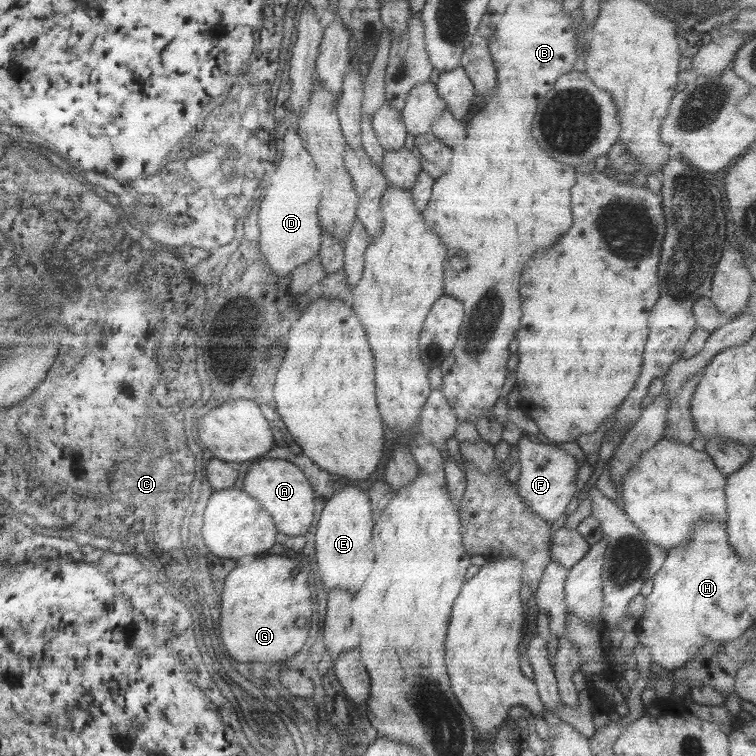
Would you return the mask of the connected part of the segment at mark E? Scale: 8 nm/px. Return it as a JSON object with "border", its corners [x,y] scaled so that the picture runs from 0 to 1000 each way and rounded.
{"border":[[[464,640],[464,643],[448,644],[448,648],[440,649],[440,655],[427,660],[421,667],[419,692],[415,701],[419,765],[425,765],[430,780],[435,780],[435,778],[456,778],[456,780],[470,786],[488,759],[495,741],[491,702],[496,680],[491,676],[487,653]]]}

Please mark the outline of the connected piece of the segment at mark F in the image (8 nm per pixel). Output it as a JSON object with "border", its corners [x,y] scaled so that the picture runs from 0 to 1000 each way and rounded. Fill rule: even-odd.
{"border":[[[692,574],[687,578],[683,590],[687,632],[681,639],[681,649],[702,677],[729,694],[737,684],[742,683],[753,661],[765,652],[761,642],[763,611],[758,603],[729,589],[729,585],[726,587],[702,585]]]}

